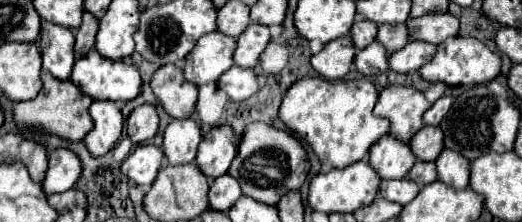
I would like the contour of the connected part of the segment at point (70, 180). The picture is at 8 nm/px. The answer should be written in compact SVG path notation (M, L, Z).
M59 147L55 151L51 151L49 155L49 169L47 169L47 177L43 181L45 193L61 193L71 189L79 177L81 177L81 161L79 157L65 147Z

